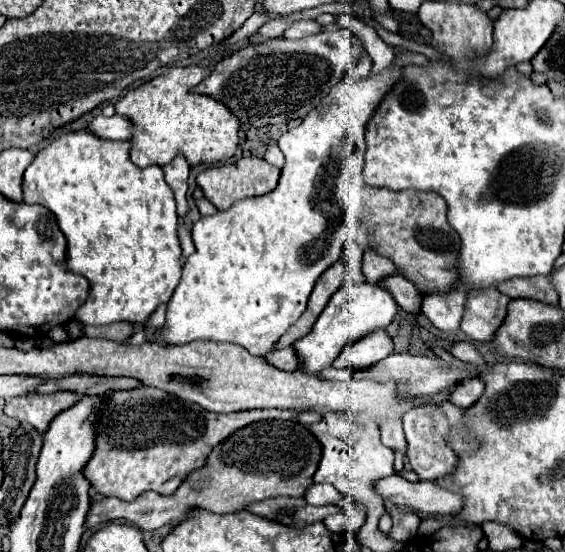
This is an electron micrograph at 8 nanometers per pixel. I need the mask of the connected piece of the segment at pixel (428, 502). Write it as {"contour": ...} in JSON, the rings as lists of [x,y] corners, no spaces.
{"contour":[[[393,474],[375,482],[375,492],[393,506],[409,508],[421,514],[455,514],[461,510],[461,496],[429,482],[407,482],[405,478]]]}

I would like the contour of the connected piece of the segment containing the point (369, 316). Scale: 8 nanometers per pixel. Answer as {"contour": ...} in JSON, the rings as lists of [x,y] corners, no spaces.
{"contour":[[[369,282],[343,284],[333,294],[325,310],[321,312],[313,330],[293,344],[293,350],[299,356],[299,370],[301,372],[321,372],[323,368],[329,368],[339,356],[339,352],[343,350],[343,346],[363,338],[365,334],[373,330],[387,328],[391,320],[395,318],[395,314],[397,314],[397,304],[385,288],[377,284],[369,284]]]}

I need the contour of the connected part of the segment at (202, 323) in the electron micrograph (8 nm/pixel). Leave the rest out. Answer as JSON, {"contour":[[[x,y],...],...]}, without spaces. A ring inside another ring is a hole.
{"contour":[[[385,68],[379,74],[361,78],[361,80],[353,80],[351,76],[345,76],[335,88],[331,88],[329,96],[323,98],[323,102],[319,102],[319,106],[305,116],[305,120],[301,122],[301,126],[287,130],[281,138],[279,138],[279,148],[285,154],[285,166],[281,170],[281,180],[277,184],[277,188],[261,198],[247,198],[241,202],[235,202],[229,210],[225,212],[217,212],[213,216],[203,216],[199,222],[193,224],[193,242],[195,242],[195,252],[187,258],[185,268],[183,268],[183,278],[181,284],[177,286],[177,290],[173,292],[173,298],[167,304],[167,320],[163,324],[163,334],[161,334],[161,344],[183,344],[183,342],[193,342],[193,340],[215,340],[215,342],[235,342],[239,346],[243,346],[251,356],[265,356],[267,352],[271,352],[277,344],[277,340],[281,338],[281,334],[287,332],[287,328],[305,312],[307,306],[307,298],[317,282],[317,278],[327,270],[327,266],[335,260],[339,260],[341,254],[341,246],[343,246],[343,220],[337,218],[337,214],[343,210],[343,202],[347,196],[351,196],[349,192],[355,192],[359,188],[365,186],[363,178],[357,180],[357,166],[363,170],[363,144],[359,140],[359,150],[353,152],[355,148],[355,134],[365,134],[365,124],[367,120],[373,116],[373,112],[377,110],[381,98],[389,92],[389,88],[403,76],[401,68]]]}

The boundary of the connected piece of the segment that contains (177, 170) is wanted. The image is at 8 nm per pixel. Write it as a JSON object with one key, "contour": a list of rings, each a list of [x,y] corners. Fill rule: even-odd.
{"contour":[[[177,156],[171,164],[163,166],[165,172],[165,180],[171,186],[175,200],[177,200],[177,214],[183,220],[187,216],[189,210],[189,202],[187,202],[187,178],[189,178],[189,164],[187,160],[183,160],[183,156]]]}

